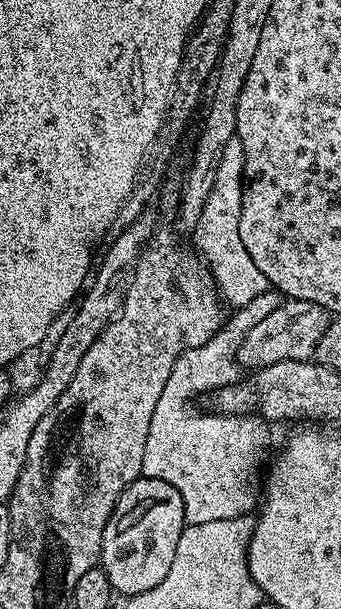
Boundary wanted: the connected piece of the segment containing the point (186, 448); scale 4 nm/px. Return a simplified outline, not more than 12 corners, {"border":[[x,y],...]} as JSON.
{"border":[[271,287],[178,356],[142,476],[180,491],[187,525],[259,508],[271,426],[201,413],[240,380],[240,343]]}

